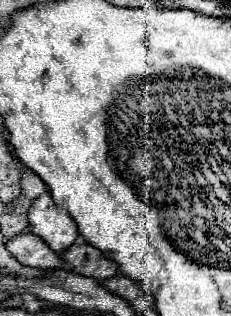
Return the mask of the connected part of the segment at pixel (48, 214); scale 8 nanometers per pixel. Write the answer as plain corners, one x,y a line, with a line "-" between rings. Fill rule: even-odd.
50,194
36,198
28,210
28,222
32,234
40,236
54,252
70,248
78,238
78,228
68,210
50,200

